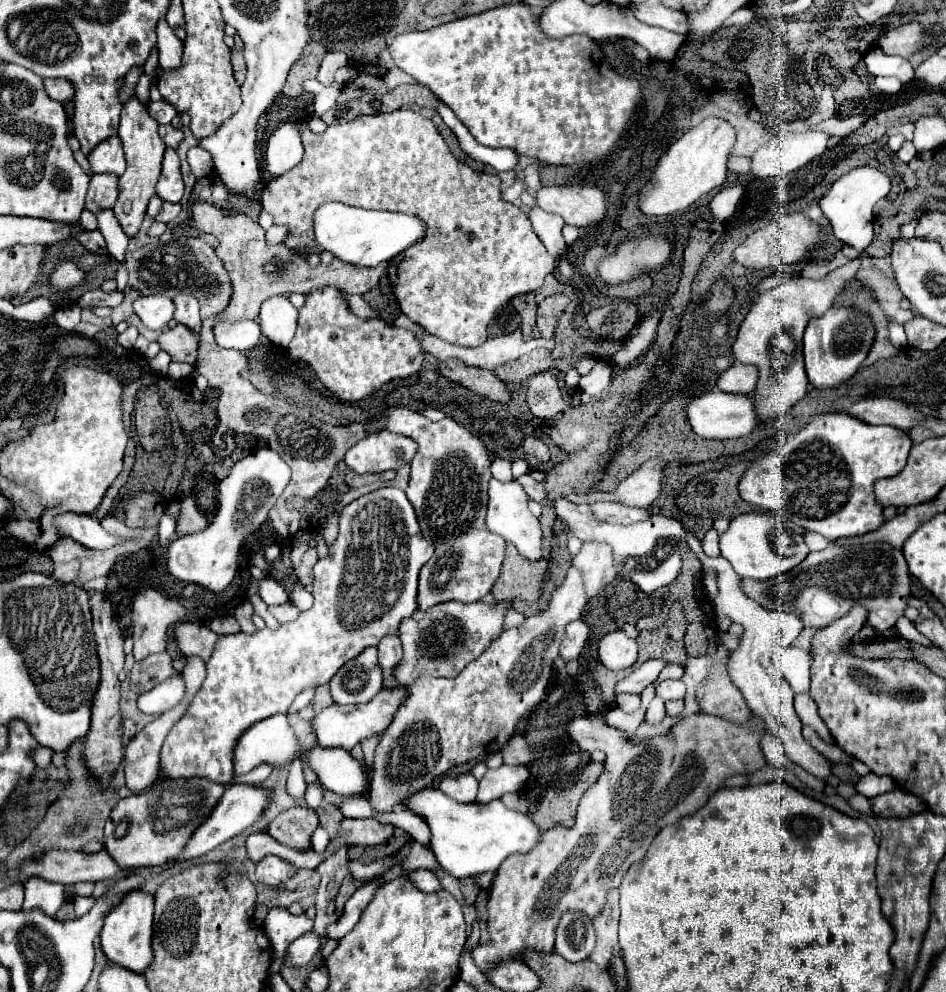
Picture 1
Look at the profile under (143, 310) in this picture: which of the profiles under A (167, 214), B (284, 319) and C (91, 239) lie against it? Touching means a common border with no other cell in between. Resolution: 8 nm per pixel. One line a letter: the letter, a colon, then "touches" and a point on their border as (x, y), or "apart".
A: apart
B: apart
C: apart

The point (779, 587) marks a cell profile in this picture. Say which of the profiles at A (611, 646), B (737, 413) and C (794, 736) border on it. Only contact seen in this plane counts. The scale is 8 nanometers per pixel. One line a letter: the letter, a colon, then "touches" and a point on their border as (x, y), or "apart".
A: apart
B: apart
C: touches (769, 609)

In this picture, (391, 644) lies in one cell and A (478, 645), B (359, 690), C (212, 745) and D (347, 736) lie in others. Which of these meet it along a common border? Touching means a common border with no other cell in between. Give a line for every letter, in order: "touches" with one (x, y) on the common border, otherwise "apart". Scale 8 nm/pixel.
A: touches (399, 661)
B: touches (380, 666)
C: touches (386, 635)
D: touches (389, 687)

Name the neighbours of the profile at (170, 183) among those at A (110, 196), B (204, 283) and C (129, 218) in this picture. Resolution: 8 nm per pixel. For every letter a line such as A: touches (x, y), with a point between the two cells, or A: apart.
A: apart
B: touches (181, 175)
C: touches (160, 171)

